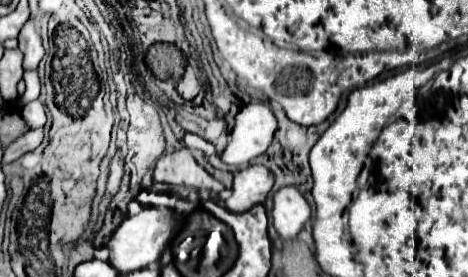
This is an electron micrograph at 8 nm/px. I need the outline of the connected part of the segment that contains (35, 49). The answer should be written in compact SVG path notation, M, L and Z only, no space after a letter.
M29 17L29 21L23 25L19 33L19 49L25 55L25 61L23 61L25 69L35 69L45 55L43 39L39 33L39 23L33 17Z

